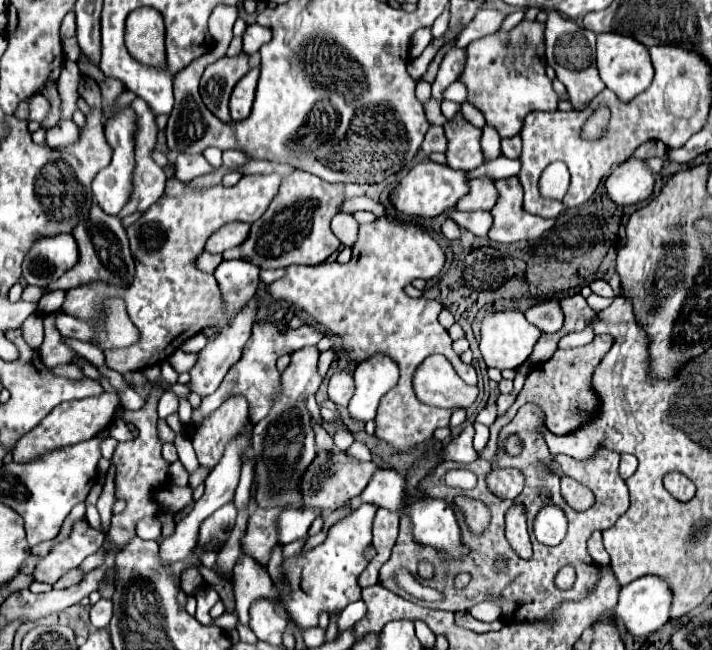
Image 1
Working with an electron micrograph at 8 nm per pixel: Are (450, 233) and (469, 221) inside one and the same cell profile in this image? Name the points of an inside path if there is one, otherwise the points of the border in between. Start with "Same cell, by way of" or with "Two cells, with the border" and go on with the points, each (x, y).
Two cells, with the border (453, 208), (453, 211), (449, 213), (449, 217), (451, 217), (451, 219), (455, 221), (457, 225), (459, 225), (459, 227), (462, 227), (462, 230)

